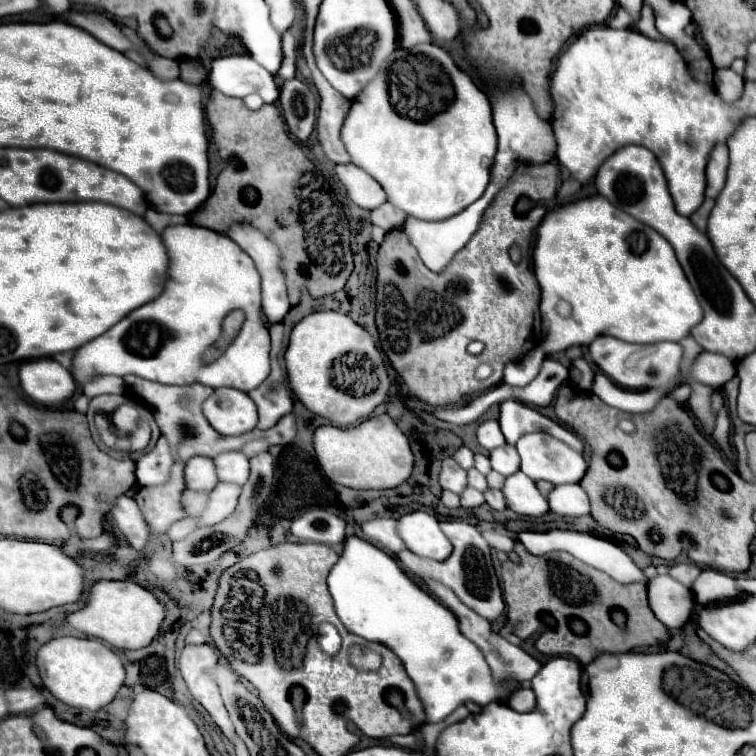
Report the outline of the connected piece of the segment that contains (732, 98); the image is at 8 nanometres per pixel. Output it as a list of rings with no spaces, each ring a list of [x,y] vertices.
[[[730,68],[716,70],[714,84],[716,84],[716,92],[720,94],[720,98],[724,98],[724,102],[728,102],[728,104],[736,102],[740,98],[740,94],[744,92],[744,78]]]

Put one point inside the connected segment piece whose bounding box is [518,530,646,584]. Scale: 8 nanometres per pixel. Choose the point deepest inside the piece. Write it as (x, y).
(599, 553)

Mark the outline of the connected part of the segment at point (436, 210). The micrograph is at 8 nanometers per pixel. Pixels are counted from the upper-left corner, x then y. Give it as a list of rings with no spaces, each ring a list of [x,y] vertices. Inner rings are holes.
[[[418,44],[410,48],[410,54],[396,54],[394,62],[404,62],[404,74],[384,70],[368,82],[352,100],[340,138],[350,154],[350,162],[380,182],[390,204],[420,220],[446,220],[478,200],[490,180],[490,166],[496,154],[492,106],[470,76],[436,44]]]

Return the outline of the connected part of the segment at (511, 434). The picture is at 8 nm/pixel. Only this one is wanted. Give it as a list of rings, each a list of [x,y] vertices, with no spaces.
[[[508,398],[500,404],[498,422],[500,422],[502,434],[508,444],[516,444],[518,438],[524,434],[546,432],[546,434],[552,434],[554,438],[562,440],[564,444],[572,446],[572,450],[580,452],[580,438],[574,436],[574,432],[570,432],[568,428],[560,426],[558,422],[554,422],[550,418],[544,418],[542,414],[538,414],[536,410],[528,408],[526,404],[522,404],[514,398]]]

